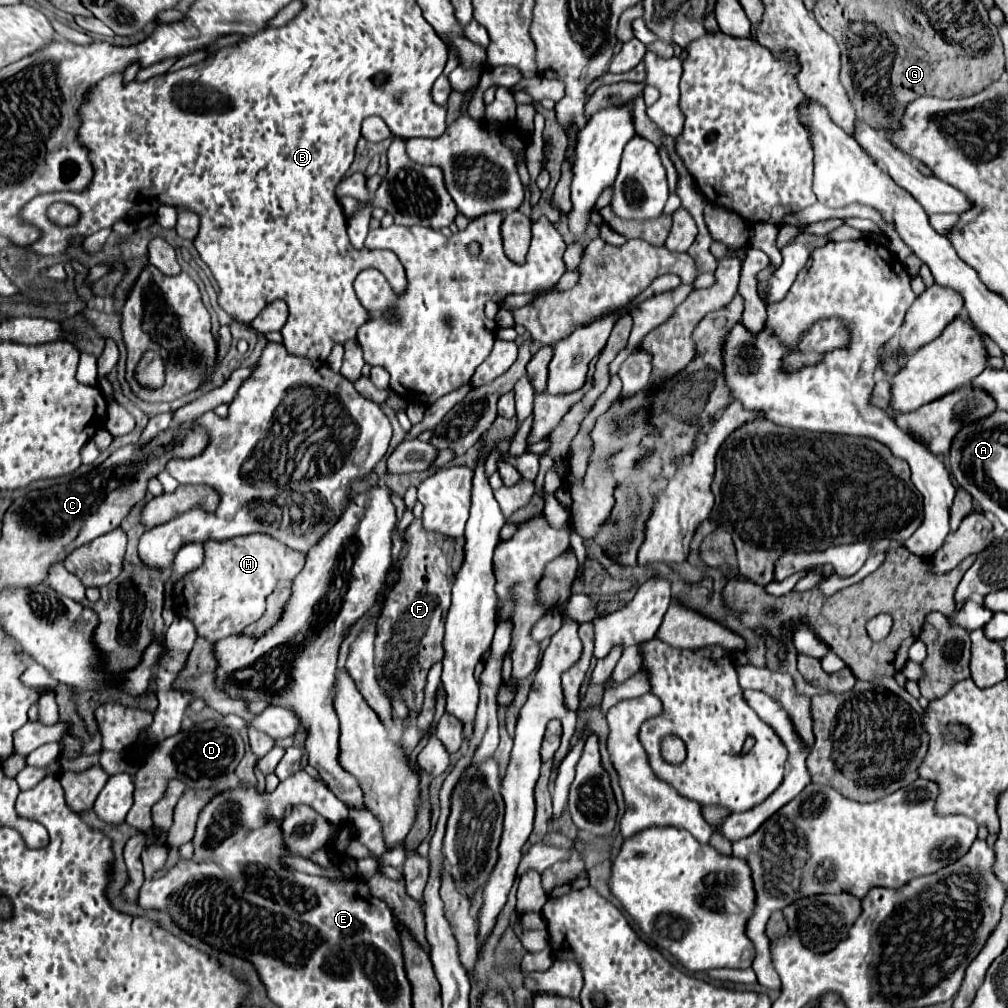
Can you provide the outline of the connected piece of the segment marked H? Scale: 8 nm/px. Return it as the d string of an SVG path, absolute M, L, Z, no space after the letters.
M249 534L249 536L237 536L231 540L223 540L223 542L215 542L209 540L205 542L205 562L199 570L195 570L193 574L185 576L181 582L175 584L173 588L173 598L179 606L179 616L189 618L195 628L197 634L203 638L209 638L211 642L217 642L219 638L227 638L233 634L239 634L245 626L253 624L255 620L259 620L265 612L265 598L271 594L271 590L275 588L277 580L289 578L293 580L305 566L305 554L297 552L289 546L285 546L283 542L267 536L267 534Z

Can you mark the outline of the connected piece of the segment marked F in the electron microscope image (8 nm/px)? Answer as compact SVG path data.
M413 520L405 530L409 556L405 558L399 582L387 594L381 616L377 620L375 668L381 688L391 698L407 700L411 720L423 706L423 690L427 674L435 662L443 660L443 622L451 606L451 582L463 564L463 538L443 538L421 528L421 520Z

